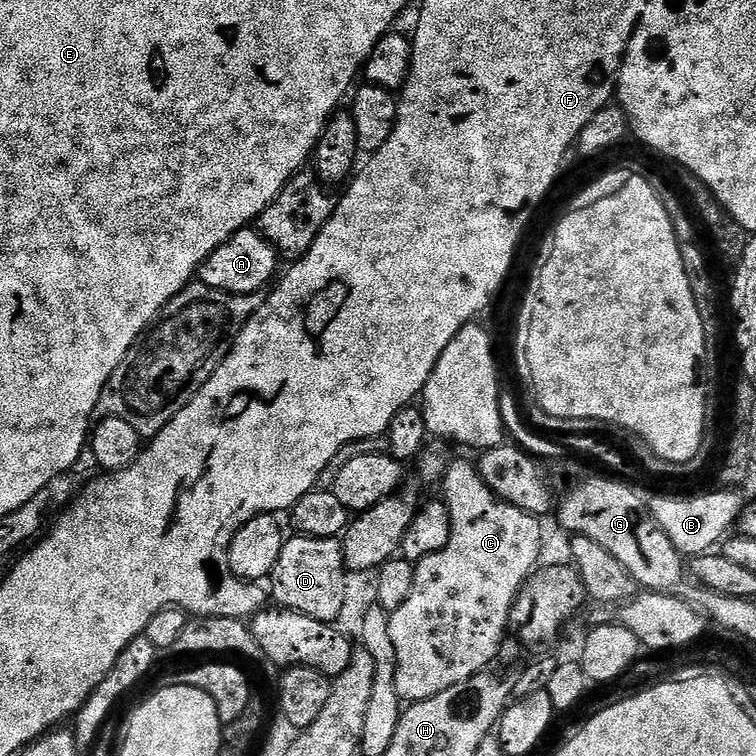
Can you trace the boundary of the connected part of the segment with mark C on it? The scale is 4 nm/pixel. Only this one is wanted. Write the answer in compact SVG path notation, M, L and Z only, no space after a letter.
M453 459L448 465L448 473L444 475L443 488L442 503L446 505L450 514L450 542L446 542L446 546L442 550L415 561L416 578L412 584L412 590L406 598L406 602L402 602L402 606L398 606L398 610L394 610L388 617L390 638L394 638L394 654L396 655L394 682L401 701L404 702L434 698L434 694L442 694L442 690L450 690L450 686L458 686L462 682L466 682L471 676L476 676L479 672L485 671L489 667L488 663L491 660L495 661L499 657L502 651L500 643L504 640L504 631L509 631L510 628L512 604L520 595L520 589L523 588L529 576L537 571L538 565L541 563L541 561L539 562L540 547L544 544L544 532L540 529L541 521L528 512L518 510L502 497L494 495L490 490L490 486L486 486L486 482L480 477L480 469L473 461L471 464L468 460Z

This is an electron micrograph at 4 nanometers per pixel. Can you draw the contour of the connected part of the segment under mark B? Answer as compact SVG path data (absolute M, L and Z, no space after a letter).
M718 488L716 492L710 492L706 496L694 496L692 498L664 498L658 496L649 499L651 514L655 517L660 528L672 545L681 555L695 558L709 553L716 542L721 543L730 526L739 521L741 513L746 507L746 500L735 489Z

